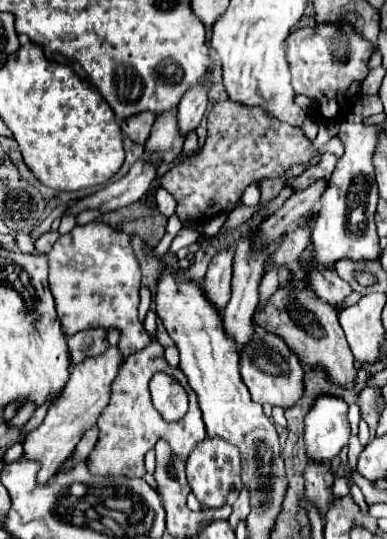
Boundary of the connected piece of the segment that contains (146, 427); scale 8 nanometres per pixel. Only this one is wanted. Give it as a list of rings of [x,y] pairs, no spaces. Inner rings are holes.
[[[151,342],[147,348],[143,348],[141,352],[135,352],[133,356],[125,360],[125,364],[121,366],[117,374],[117,380],[113,382],[111,402],[105,408],[105,412],[99,416],[97,426],[99,426],[99,440],[97,440],[97,448],[93,448],[89,456],[89,470],[93,474],[111,474],[111,476],[139,476],[139,478],[145,476],[143,458],[147,450],[153,450],[155,442],[161,438],[167,440],[173,452],[185,460],[189,452],[193,450],[193,446],[207,436],[195,392],[189,388],[185,374],[179,368],[171,368],[165,362],[163,346],[159,342]],[[157,372],[165,372],[167,376],[175,378],[189,394],[189,412],[179,422],[173,422],[173,424],[165,422],[151,402],[149,380]]]

